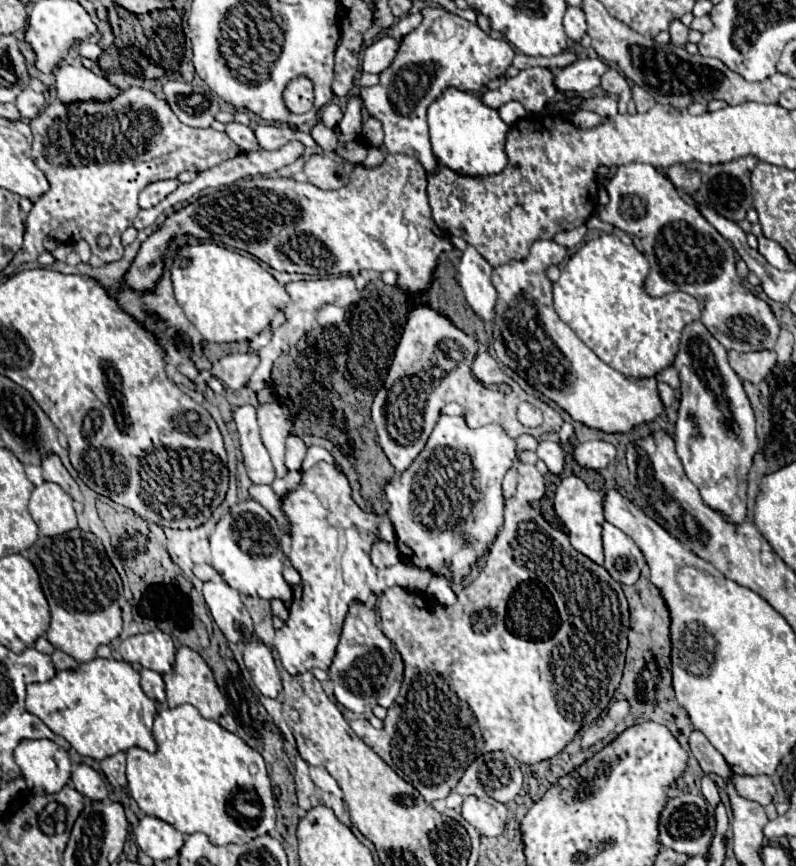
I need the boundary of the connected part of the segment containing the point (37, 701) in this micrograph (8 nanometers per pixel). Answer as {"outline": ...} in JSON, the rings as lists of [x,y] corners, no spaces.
{"outline":[[[94,658],[74,670],[60,670],[48,682],[28,684],[26,710],[38,716],[54,734],[64,736],[78,754],[102,760],[114,752],[140,746],[154,752],[150,724],[156,716],[156,702],[140,688],[140,674],[124,660]]]}

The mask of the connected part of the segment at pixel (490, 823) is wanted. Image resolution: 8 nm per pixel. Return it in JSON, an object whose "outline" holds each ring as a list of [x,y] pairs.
{"outline":[[[466,796],[462,804],[462,816],[482,836],[498,836],[504,832],[506,806],[496,800],[480,800],[476,796]]]}

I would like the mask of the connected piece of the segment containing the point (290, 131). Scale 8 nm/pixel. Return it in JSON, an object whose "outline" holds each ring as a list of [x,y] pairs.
{"outline":[[[260,124],[256,126],[254,130],[260,146],[264,150],[278,150],[282,148],[284,144],[292,142],[292,140],[300,140],[304,146],[308,148],[314,148],[316,142],[312,140],[310,134],[306,132],[300,132],[296,128],[290,128],[290,126],[276,126],[276,124]]]}

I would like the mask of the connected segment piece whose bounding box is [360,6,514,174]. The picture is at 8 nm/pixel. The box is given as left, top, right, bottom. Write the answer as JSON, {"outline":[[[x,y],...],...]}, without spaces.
{"outline":[[[440,6],[422,8],[422,16],[424,16],[422,24],[416,30],[412,30],[408,36],[402,38],[394,62],[380,74],[380,84],[376,84],[372,88],[360,88],[360,96],[362,96],[364,106],[370,112],[370,116],[378,118],[384,126],[384,148],[386,148],[386,152],[414,156],[422,162],[426,174],[436,174],[438,162],[436,162],[432,148],[430,148],[428,122],[426,122],[428,106],[434,100],[438,100],[448,88],[458,88],[464,92],[478,92],[480,86],[486,86],[490,80],[504,76],[506,68],[512,64],[514,50],[506,40],[490,38],[486,32],[480,30],[478,24],[468,22],[456,14],[450,14]]]}

